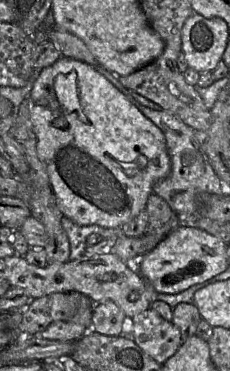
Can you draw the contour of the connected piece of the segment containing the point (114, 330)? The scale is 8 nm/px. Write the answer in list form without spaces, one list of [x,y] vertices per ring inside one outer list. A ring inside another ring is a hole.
[[[111,300],[95,303],[92,310],[92,328],[95,331],[107,336],[120,336],[129,319],[124,312]]]

